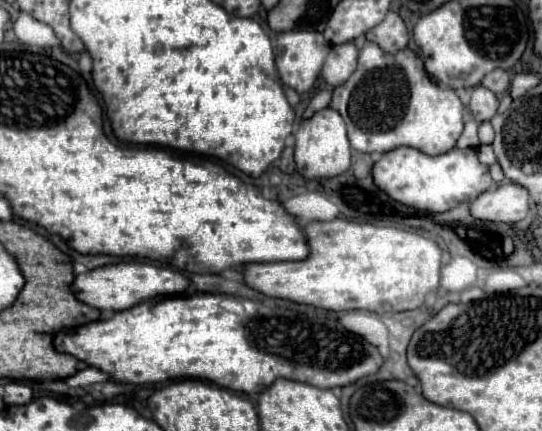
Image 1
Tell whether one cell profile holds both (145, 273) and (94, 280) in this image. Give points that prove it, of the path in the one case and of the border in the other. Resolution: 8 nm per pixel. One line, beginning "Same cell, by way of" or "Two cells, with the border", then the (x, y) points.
Same cell, by way of (123, 274), (98, 276)

